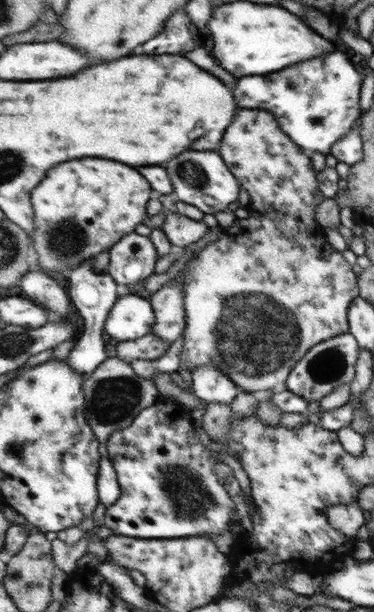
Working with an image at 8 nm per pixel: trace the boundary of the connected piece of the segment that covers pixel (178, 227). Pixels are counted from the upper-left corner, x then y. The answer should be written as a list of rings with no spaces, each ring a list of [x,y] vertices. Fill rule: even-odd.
[[[176,212],[166,214],[162,228],[174,247],[180,250],[200,241],[209,231],[209,227],[203,221],[190,219]]]

